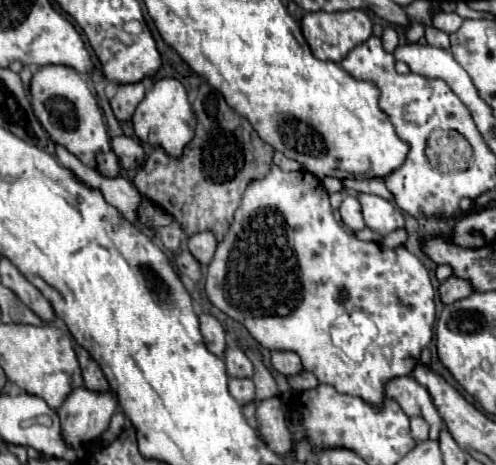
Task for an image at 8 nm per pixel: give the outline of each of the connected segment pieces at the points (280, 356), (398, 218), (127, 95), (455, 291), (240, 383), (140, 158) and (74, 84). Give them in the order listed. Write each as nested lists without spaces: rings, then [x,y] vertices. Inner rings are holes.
[[[274,351],[272,365],[278,373],[282,373],[286,377],[292,377],[292,375],[298,375],[300,371],[304,371],[300,357],[296,353],[290,353],[290,351]]]
[[[360,193],[358,201],[362,203],[364,221],[374,233],[386,235],[390,231],[404,227],[404,215],[394,203],[378,195],[366,195],[366,193]]]
[[[126,83],[126,85],[118,85],[118,91],[114,95],[114,99],[110,101],[114,115],[120,121],[126,121],[134,115],[138,103],[144,99],[144,85],[142,83]]]
[[[448,277],[442,285],[440,285],[440,299],[442,303],[454,303],[458,299],[464,299],[472,293],[472,285],[466,281],[466,279],[460,279],[460,277]]]
[[[232,377],[232,379],[228,381],[228,387],[230,387],[232,397],[234,397],[240,405],[248,405],[248,403],[254,403],[254,401],[256,401],[252,379],[236,379],[236,377]]]
[[[114,137],[112,139],[112,151],[120,157],[120,163],[124,169],[138,169],[144,163],[144,149],[138,141],[130,137]]]
[[[62,65],[40,67],[32,77],[30,97],[32,97],[34,115],[48,131],[52,141],[64,145],[84,165],[96,169],[96,153],[110,151],[110,139],[102,121],[102,111],[96,103],[94,93],[86,85],[86,79],[70,67]]]

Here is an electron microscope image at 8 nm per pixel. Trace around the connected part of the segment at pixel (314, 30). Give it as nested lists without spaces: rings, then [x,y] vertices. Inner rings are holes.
[[[350,9],[350,11],[316,11],[316,13],[306,13],[302,19],[302,33],[312,49],[312,55],[322,59],[322,61],[332,61],[340,63],[352,47],[364,43],[364,39],[372,37],[372,19],[366,15],[362,9]]]

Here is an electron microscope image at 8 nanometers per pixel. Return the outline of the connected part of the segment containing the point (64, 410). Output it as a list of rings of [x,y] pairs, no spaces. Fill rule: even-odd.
[[[76,387],[60,405],[58,415],[64,431],[64,439],[72,447],[98,439],[110,423],[112,413],[118,409],[114,391],[88,391]],[[116,403],[116,407],[114,407]]]

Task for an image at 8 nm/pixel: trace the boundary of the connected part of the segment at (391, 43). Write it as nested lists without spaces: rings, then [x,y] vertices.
[[[388,27],[388,29],[384,29],[382,43],[384,43],[384,49],[386,49],[388,53],[394,53],[394,49],[398,47],[398,35],[396,35],[394,27]]]

